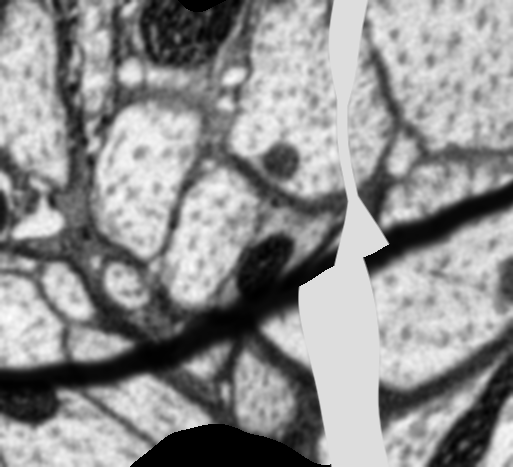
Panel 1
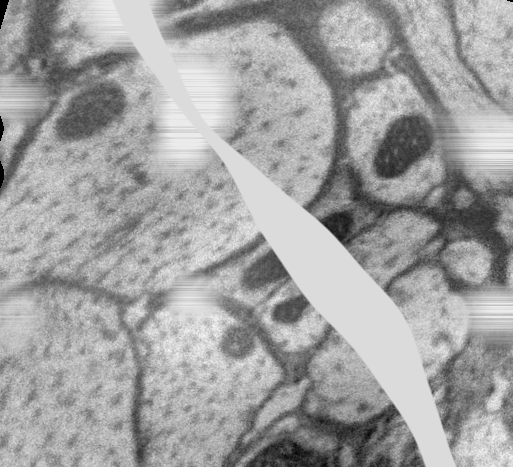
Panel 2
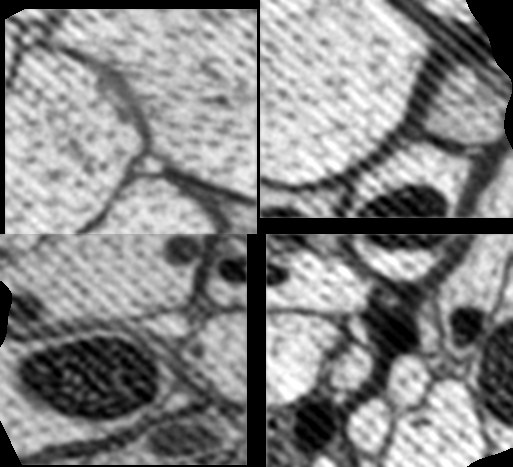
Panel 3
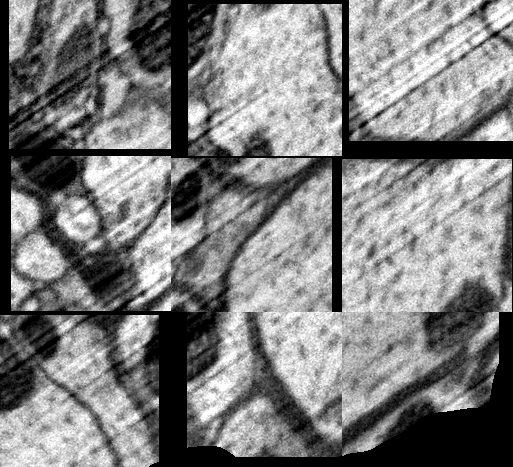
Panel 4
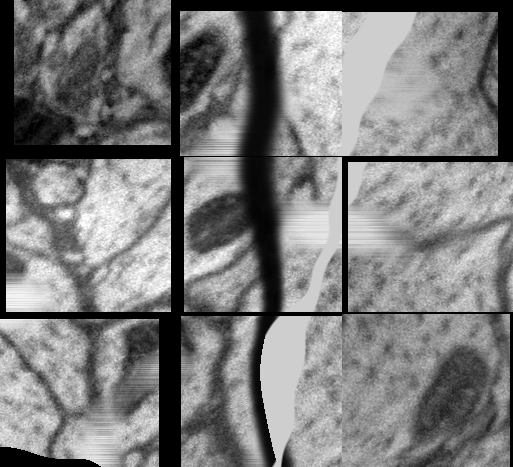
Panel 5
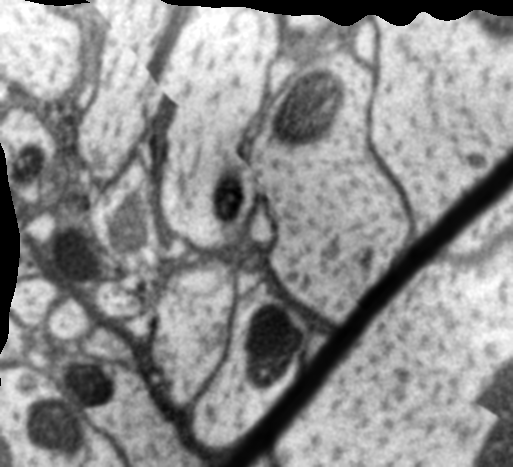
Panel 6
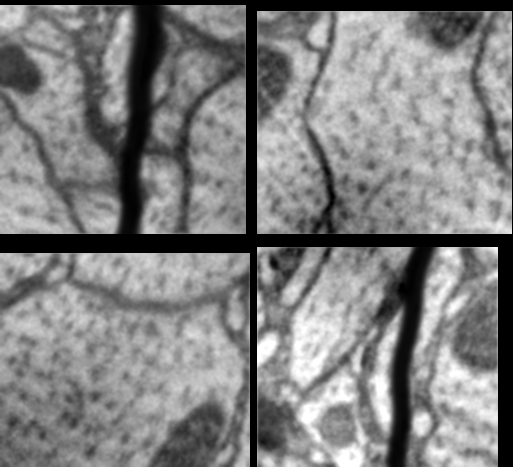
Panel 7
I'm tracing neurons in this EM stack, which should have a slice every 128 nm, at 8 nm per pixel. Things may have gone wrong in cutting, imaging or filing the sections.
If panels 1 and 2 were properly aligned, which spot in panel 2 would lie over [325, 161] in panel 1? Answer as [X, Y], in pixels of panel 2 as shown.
[186, 343]

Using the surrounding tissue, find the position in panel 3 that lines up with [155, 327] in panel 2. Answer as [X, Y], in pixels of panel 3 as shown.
[135, 193]

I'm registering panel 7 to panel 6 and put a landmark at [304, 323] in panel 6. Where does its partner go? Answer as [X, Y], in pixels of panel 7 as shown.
[183, 22]

